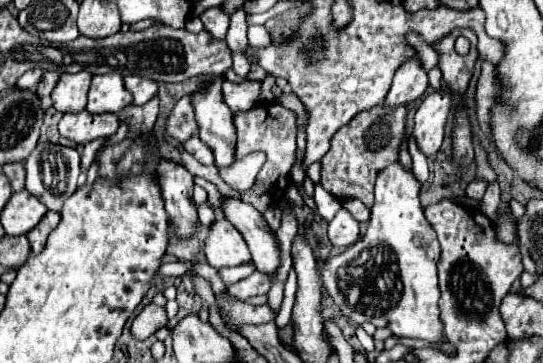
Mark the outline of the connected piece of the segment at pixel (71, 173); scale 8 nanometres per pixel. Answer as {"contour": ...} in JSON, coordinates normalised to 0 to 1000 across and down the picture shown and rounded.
{"contour":[[[70,394],[48,449],[48,521],[74,548],[92,581],[114,581],[118,554],[140,526],[140,493],[147,482],[147,427],[133,405]]]}

